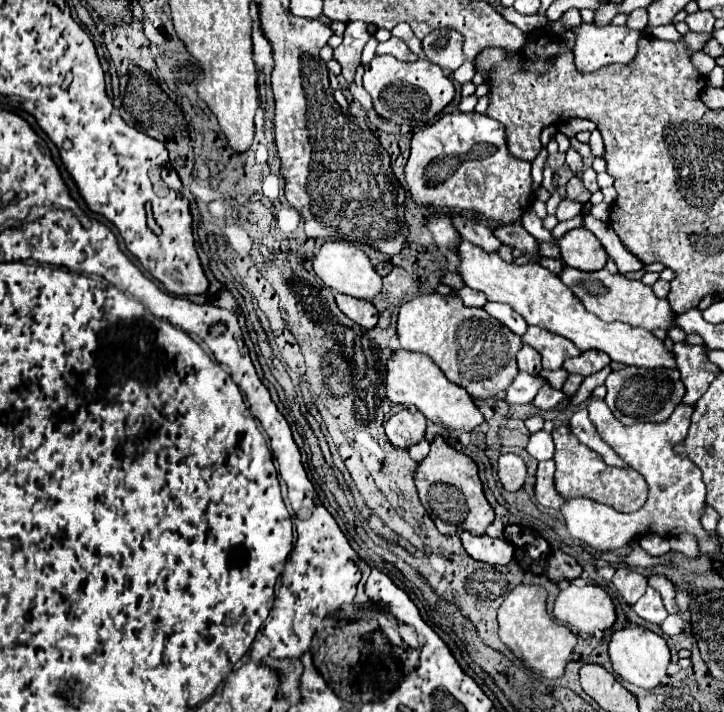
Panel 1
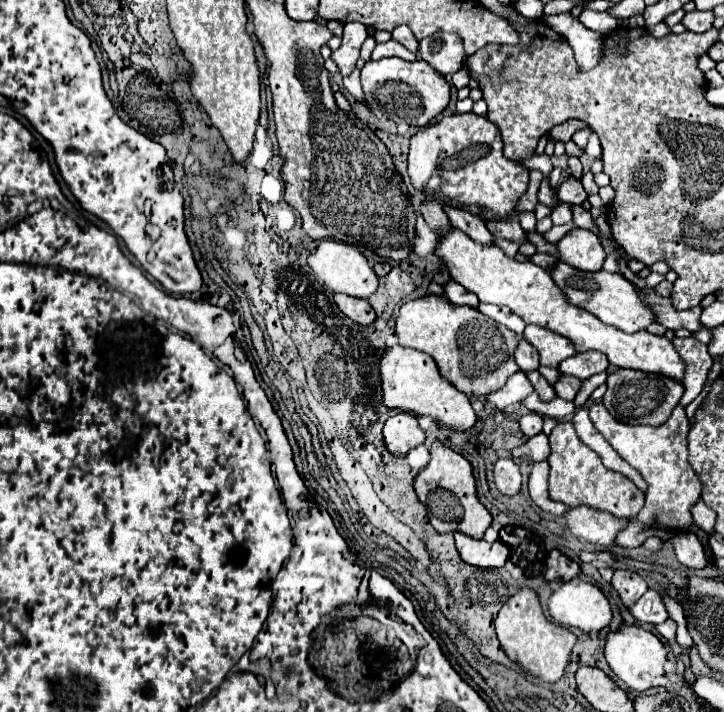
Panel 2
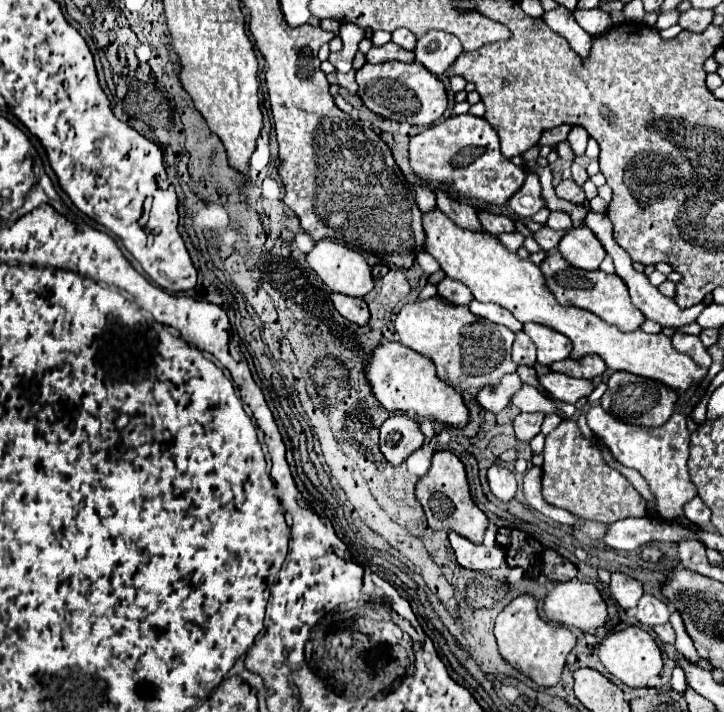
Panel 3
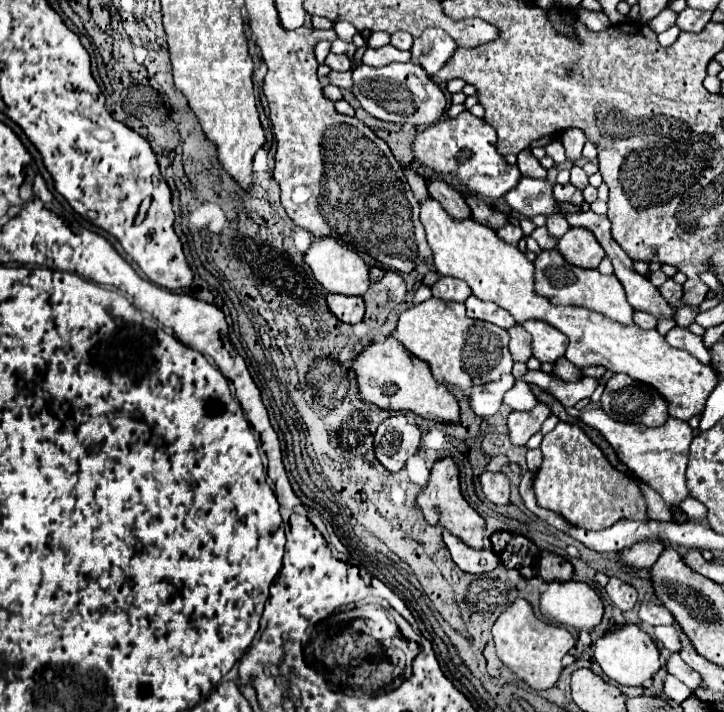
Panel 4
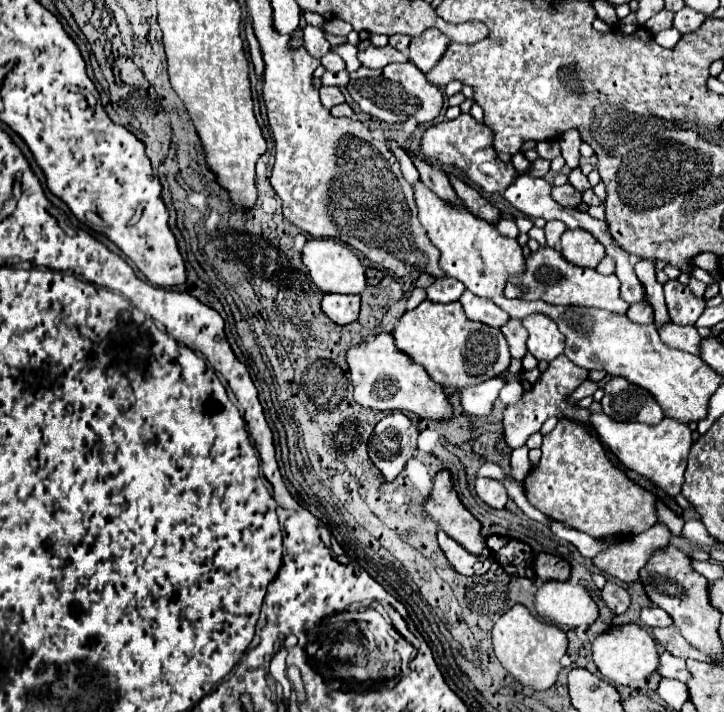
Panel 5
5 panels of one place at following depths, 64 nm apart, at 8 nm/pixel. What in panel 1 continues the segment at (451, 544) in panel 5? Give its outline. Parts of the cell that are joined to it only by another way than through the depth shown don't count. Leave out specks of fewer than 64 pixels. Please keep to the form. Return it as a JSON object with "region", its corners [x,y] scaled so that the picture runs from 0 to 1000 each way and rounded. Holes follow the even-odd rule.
{"region":[[[635,747],[638,770],[655,787],[669,792],[688,792],[696,795],[710,784],[710,767],[696,756],[677,756],[677,753],[652,753],[649,747]]]}

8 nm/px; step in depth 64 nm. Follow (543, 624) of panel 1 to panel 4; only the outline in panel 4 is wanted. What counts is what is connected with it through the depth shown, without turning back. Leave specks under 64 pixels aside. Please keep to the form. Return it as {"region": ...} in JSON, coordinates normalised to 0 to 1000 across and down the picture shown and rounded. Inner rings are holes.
{"region":[[[721,840],[688,865],[688,871],[680,879],[680,893],[685,904],[685,919],[693,927],[693,933],[738,969],[757,969],[768,961],[779,938],[776,924],[793,907],[793,896],[785,885],[743,871],[735,860],[735,851]]]}

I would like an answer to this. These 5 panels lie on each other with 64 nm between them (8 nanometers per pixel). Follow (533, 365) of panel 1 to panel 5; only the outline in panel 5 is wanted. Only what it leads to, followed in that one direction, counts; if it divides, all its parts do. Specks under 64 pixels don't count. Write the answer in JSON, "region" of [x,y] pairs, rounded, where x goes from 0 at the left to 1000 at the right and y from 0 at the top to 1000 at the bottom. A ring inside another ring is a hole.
{"region":[[[704,447],[702,455],[696,455],[696,461],[691,461],[691,466],[696,469],[702,486],[704,486],[704,497],[707,503],[715,503],[721,506],[724,497],[727,497],[727,463],[721,461],[721,452],[713,449],[713,447]]]}

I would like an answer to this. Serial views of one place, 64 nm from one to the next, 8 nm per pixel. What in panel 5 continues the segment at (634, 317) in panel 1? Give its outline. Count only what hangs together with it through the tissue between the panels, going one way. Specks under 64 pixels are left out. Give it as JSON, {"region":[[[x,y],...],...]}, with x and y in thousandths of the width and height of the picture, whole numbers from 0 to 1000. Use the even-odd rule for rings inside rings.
{"region":[[[746,346],[740,354],[735,354],[727,362],[724,388],[707,388],[707,393],[702,393],[702,404],[696,404],[696,416],[702,416],[702,419],[718,416],[721,421],[751,421],[757,427],[779,427],[779,430],[809,430],[809,433],[820,430],[820,433],[834,433],[834,435],[843,435],[851,441],[865,441],[865,435],[867,435],[867,427],[856,419],[856,396],[848,385],[831,388],[820,376],[793,374],[793,371],[782,368],[771,351],[757,348],[757,346]]]}

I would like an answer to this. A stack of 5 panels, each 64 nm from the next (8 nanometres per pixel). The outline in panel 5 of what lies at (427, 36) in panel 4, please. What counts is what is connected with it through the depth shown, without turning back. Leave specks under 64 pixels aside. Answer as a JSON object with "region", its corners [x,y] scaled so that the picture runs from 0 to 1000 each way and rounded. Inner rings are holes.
{"region":[[[594,39],[583,51],[569,53],[569,59],[564,65],[564,84],[588,104],[610,81],[610,76],[619,67],[619,59],[622,59],[619,51],[613,51],[602,39]]]}

